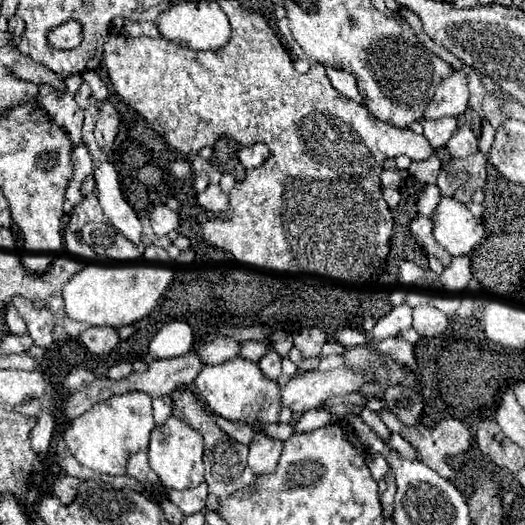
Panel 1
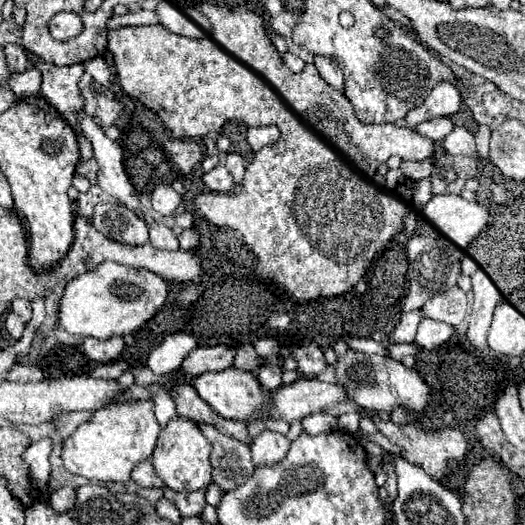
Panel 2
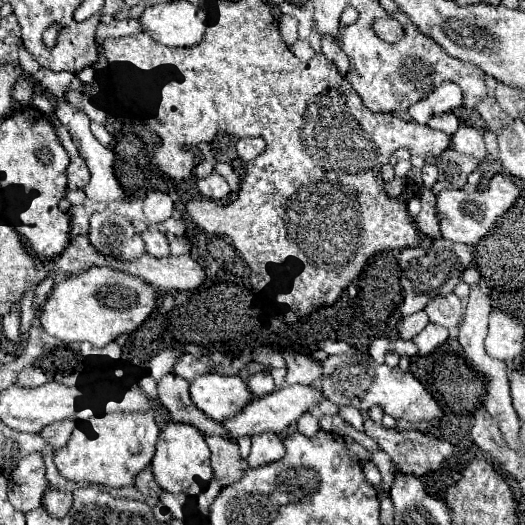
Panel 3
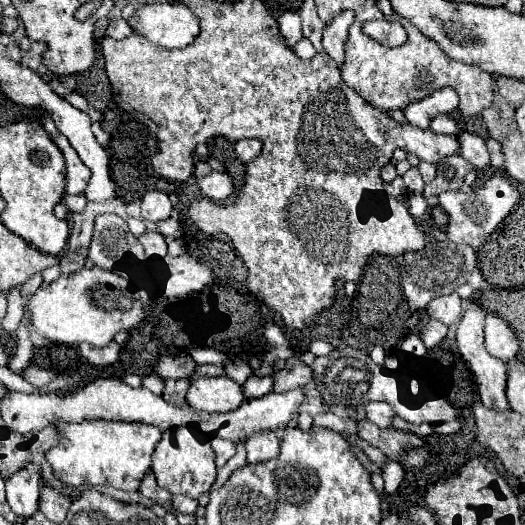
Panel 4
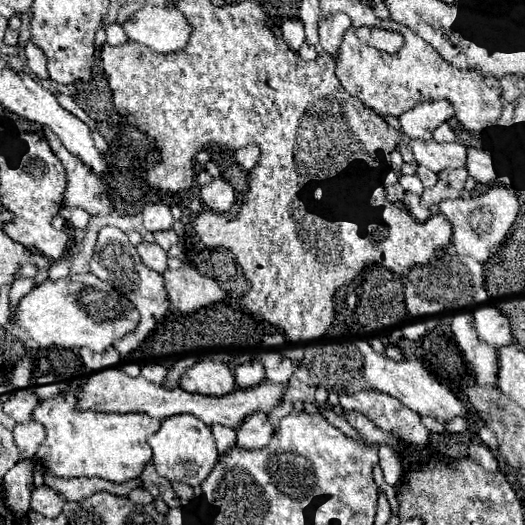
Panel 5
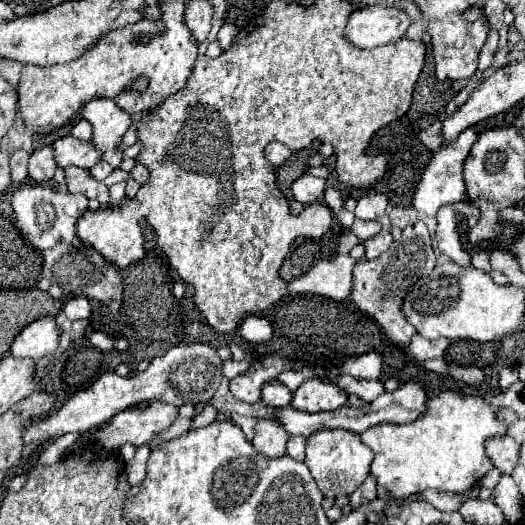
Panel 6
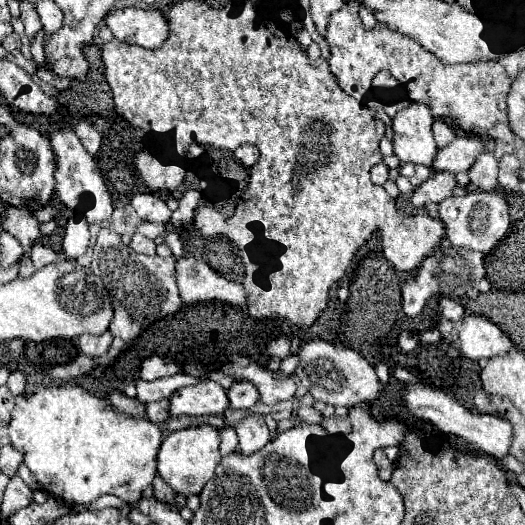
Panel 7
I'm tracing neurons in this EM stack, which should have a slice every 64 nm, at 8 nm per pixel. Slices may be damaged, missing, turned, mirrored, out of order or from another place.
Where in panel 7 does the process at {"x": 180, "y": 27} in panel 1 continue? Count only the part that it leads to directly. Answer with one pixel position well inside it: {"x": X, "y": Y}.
{"x": 148, "y": 28}

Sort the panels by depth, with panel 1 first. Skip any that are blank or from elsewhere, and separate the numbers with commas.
1, 2, 3, 4, 5, 6, 7

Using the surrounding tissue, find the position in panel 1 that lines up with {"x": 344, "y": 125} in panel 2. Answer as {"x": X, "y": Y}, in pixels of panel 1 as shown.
{"x": 353, "y": 124}

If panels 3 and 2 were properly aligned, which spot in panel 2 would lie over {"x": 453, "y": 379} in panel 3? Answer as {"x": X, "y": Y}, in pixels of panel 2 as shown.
{"x": 458, "y": 374}

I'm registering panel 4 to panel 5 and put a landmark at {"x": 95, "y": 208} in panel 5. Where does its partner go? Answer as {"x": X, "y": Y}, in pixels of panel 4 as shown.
{"x": 93, "y": 200}

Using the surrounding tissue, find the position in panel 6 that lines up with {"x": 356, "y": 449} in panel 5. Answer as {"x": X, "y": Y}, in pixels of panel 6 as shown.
{"x": 167, "y": 455}

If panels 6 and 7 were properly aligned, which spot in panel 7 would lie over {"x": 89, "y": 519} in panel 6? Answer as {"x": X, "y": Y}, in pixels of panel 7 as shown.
{"x": 435, "y": 519}

